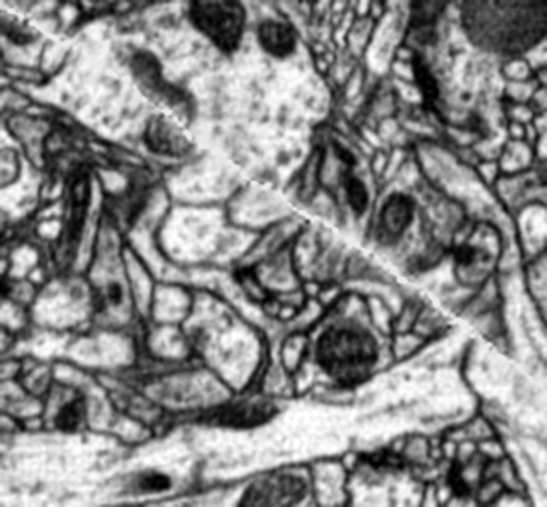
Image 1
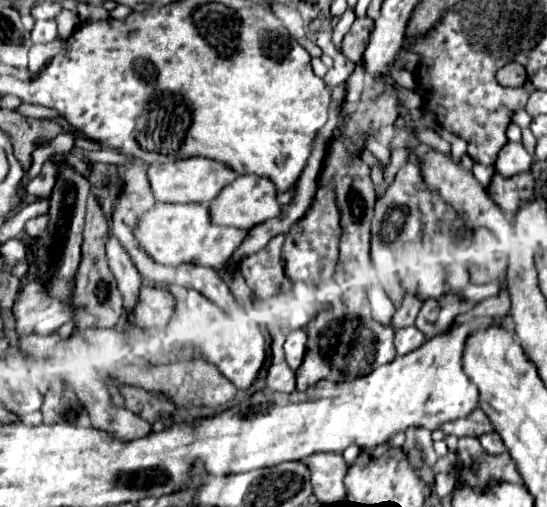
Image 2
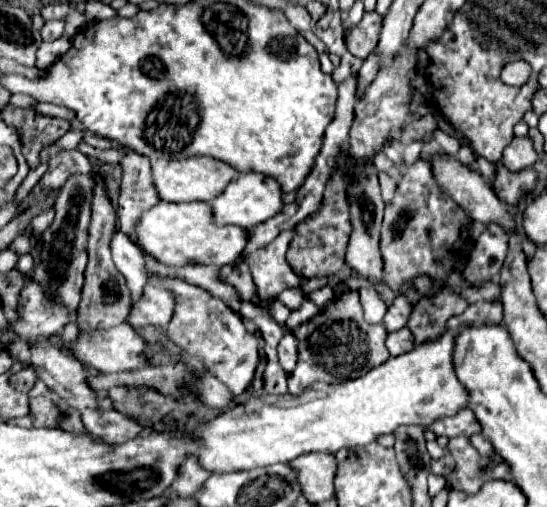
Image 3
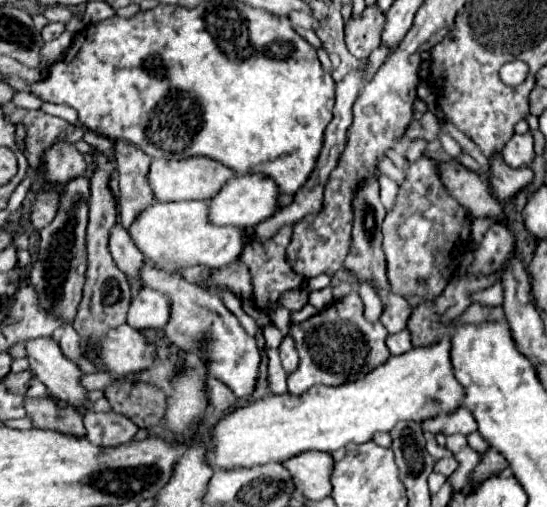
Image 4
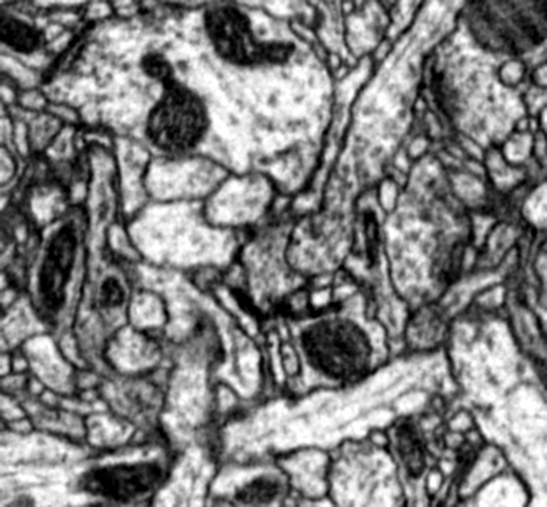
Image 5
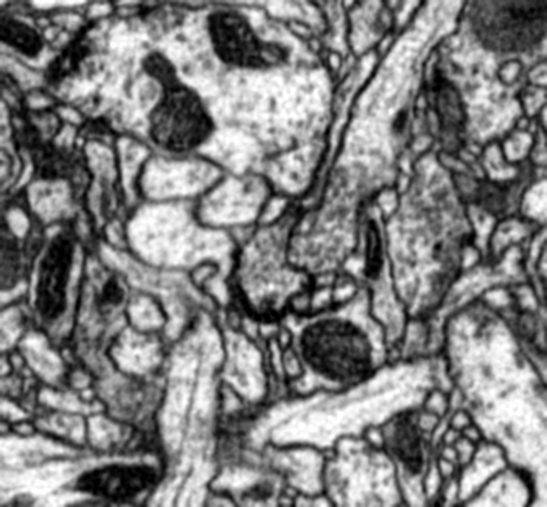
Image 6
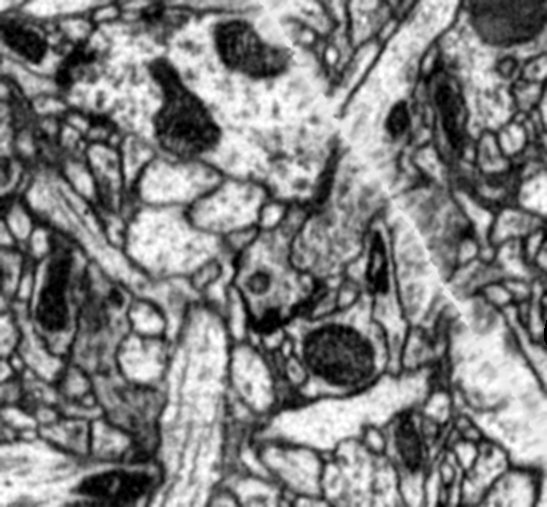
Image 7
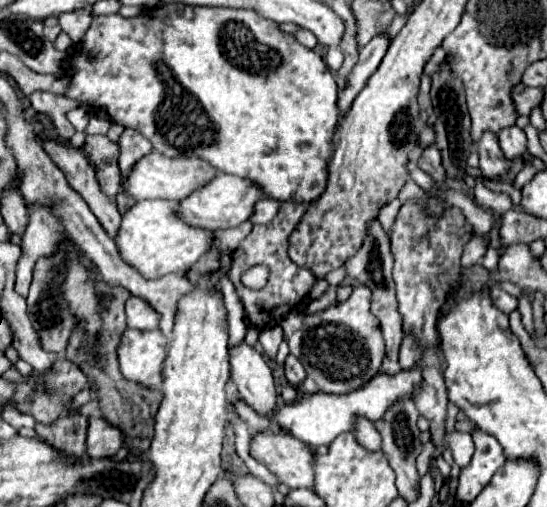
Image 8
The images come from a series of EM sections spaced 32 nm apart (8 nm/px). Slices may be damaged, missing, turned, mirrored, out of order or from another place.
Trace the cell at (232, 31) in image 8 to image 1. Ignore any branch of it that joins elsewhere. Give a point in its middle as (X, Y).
(214, 69)

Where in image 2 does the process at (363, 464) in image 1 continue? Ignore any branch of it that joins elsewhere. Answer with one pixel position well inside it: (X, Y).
(380, 485)

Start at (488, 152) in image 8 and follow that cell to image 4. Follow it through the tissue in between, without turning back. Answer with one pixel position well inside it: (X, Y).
(505, 182)

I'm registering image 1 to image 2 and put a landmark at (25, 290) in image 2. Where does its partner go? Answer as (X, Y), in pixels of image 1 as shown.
(37, 291)

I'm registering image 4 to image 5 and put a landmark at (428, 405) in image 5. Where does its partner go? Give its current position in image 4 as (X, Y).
(428, 405)

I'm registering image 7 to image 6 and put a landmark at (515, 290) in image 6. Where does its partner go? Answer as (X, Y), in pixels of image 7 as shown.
(512, 285)

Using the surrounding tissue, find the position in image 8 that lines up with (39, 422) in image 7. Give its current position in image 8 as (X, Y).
(36, 417)

